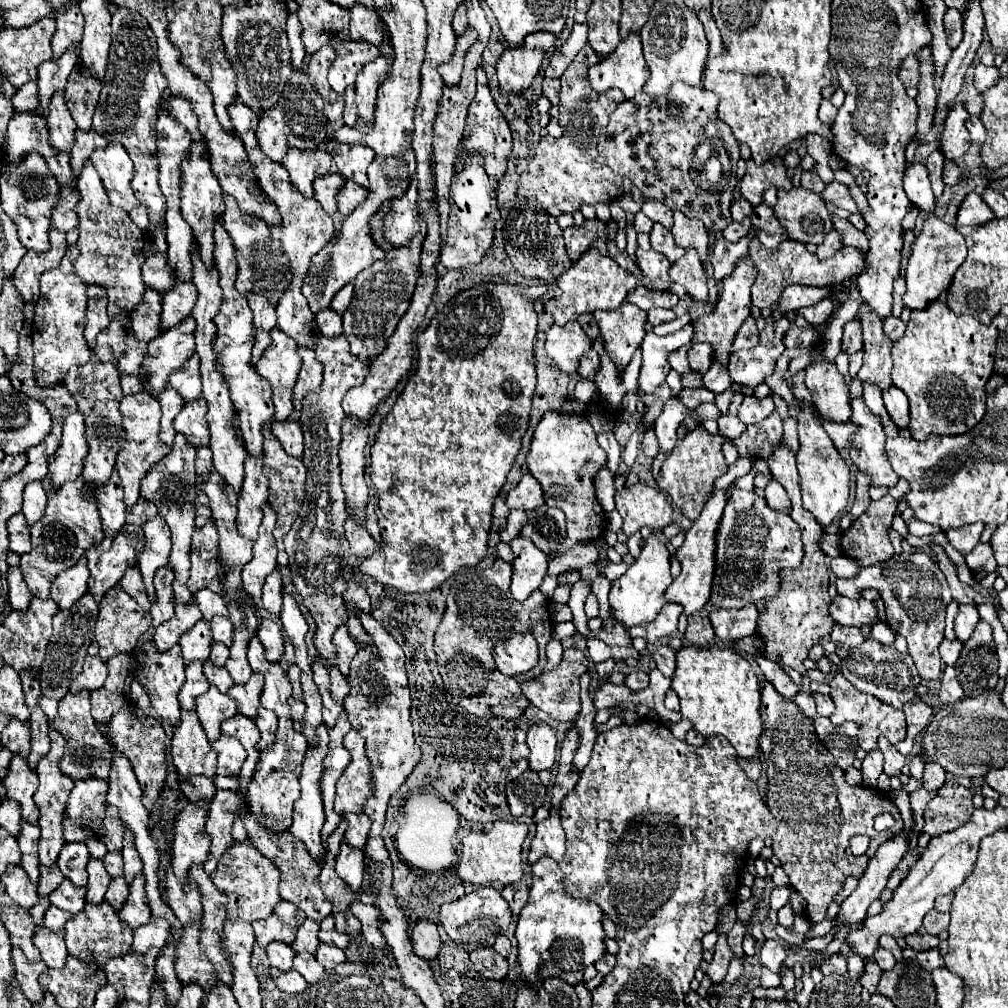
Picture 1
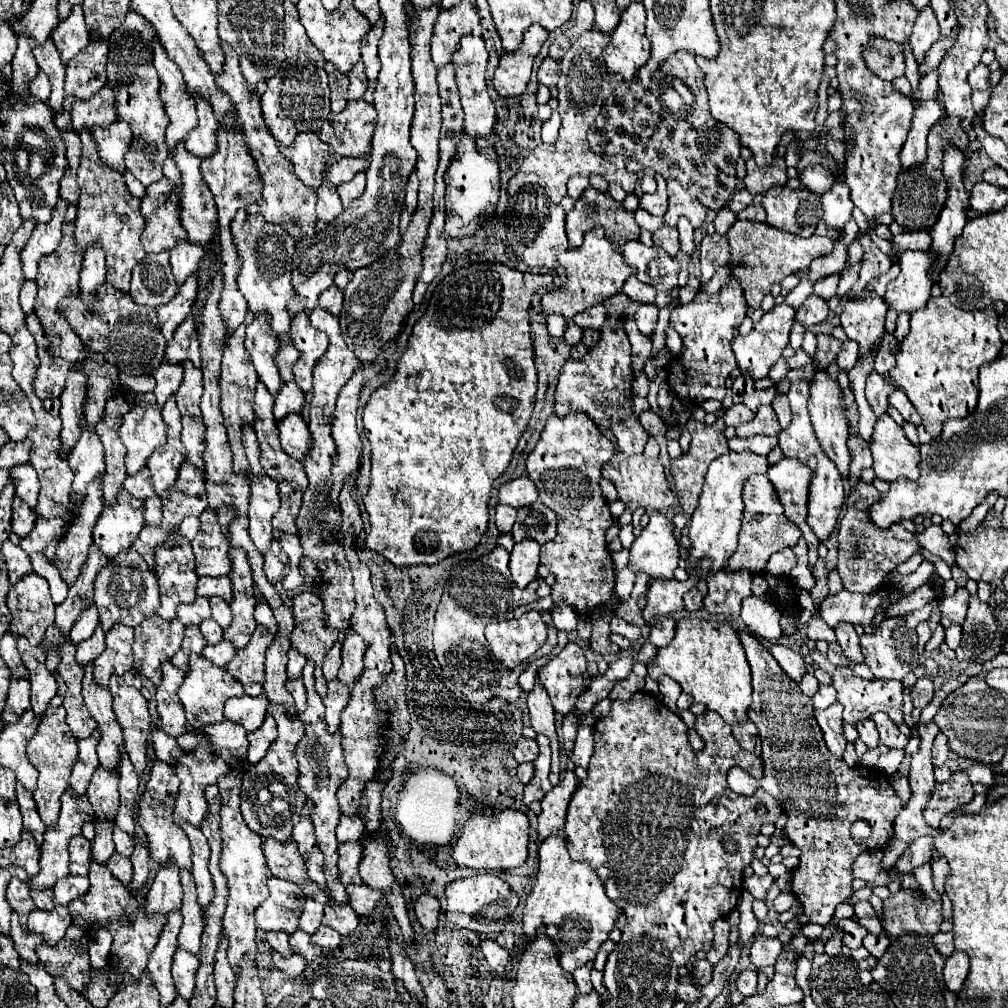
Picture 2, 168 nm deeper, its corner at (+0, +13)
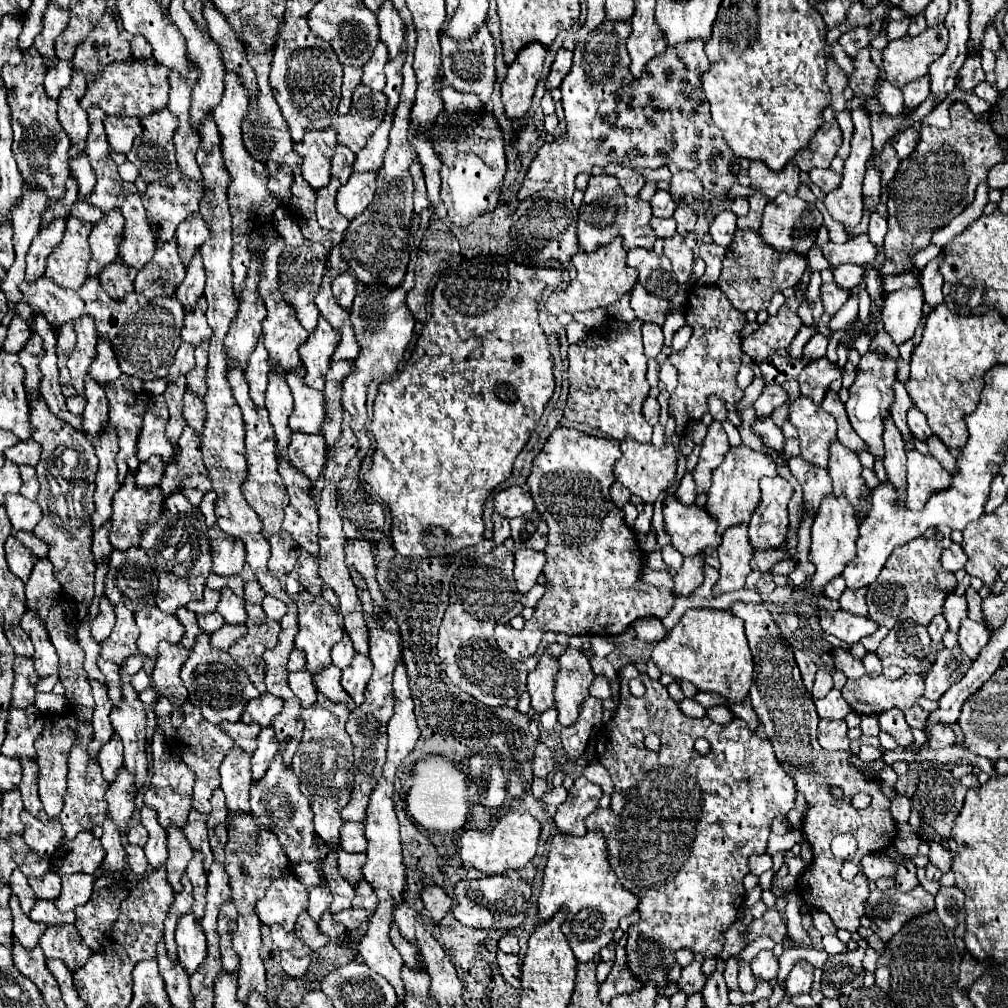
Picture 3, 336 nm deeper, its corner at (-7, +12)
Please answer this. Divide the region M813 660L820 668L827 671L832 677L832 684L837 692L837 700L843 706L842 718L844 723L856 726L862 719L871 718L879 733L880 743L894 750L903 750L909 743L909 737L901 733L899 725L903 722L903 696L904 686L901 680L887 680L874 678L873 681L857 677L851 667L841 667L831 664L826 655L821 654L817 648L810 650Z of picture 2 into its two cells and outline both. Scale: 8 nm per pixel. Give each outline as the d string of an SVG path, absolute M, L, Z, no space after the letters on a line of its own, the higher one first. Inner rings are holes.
M817 648L810 650L813 660L818 663L820 668L827 671L832 677L832 684L837 692L837 700L843 706L842 718L844 723L850 723L856 726L862 719L873 717L875 713L887 713L895 725L901 725L903 722L903 696L904 686L901 680L887 680L874 678L873 681L857 677L851 667L841 667L831 664L826 655L821 654Z
M878 712L871 717L879 733L880 743L894 750L903 750L909 743L909 737L901 733L899 726L895 725L887 713Z

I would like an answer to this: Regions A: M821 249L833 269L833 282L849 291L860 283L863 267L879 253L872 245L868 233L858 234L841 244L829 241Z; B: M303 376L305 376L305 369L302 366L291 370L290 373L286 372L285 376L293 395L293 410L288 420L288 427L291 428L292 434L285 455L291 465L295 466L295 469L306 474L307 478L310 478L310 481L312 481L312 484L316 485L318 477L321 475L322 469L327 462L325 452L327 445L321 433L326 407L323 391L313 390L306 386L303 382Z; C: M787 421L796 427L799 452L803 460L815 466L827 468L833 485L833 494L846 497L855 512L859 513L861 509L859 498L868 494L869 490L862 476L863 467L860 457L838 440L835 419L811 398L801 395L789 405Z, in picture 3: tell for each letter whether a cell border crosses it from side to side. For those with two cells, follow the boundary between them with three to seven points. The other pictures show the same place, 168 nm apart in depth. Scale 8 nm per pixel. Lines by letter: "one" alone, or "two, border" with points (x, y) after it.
A: two, border (863, 266), (846, 262), (832, 268)
B: two, border (292, 431), (306, 432), (320, 433)
C: two, border (836, 436), (828, 447), (827, 467)

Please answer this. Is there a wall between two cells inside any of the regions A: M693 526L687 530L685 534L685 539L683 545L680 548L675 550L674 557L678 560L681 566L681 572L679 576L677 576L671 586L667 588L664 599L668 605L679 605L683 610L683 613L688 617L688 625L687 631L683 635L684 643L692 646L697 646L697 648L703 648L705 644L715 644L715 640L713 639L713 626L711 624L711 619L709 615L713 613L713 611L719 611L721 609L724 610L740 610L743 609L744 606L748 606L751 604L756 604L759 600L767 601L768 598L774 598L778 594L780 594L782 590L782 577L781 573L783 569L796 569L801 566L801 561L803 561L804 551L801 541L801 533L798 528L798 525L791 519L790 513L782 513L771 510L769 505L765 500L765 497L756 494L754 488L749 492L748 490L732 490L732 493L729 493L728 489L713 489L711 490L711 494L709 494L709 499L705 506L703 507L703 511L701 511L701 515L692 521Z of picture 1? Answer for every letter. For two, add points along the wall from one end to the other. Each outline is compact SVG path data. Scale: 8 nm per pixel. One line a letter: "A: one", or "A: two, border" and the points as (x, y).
A: two, border (729, 493), (714, 535), (715, 564), (710, 594), (706, 604), (688, 617)

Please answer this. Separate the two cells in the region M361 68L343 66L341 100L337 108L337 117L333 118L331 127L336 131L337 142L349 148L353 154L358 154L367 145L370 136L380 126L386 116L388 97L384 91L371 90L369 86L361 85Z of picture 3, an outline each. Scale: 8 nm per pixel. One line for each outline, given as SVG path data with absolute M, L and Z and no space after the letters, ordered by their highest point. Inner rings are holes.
M343 66L343 77L341 87L341 100L337 108L337 115L346 115L350 111L352 95L354 90L361 85L361 68Z
M359 85L352 95L351 108L346 115L337 115L331 122L337 142L358 154L386 116L388 97L384 91Z

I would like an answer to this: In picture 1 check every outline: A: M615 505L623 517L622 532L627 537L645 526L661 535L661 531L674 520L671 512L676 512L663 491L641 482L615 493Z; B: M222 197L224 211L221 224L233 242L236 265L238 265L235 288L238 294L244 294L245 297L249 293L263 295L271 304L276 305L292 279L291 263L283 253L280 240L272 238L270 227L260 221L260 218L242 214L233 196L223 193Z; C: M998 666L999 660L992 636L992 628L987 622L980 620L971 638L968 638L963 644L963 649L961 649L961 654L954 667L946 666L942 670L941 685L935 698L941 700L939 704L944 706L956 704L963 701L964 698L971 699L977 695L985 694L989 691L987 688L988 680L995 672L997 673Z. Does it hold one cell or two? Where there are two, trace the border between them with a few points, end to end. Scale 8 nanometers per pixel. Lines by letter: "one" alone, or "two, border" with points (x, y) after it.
A: one
B: one
C: two, border (954, 667), (953, 669), (965, 697)

